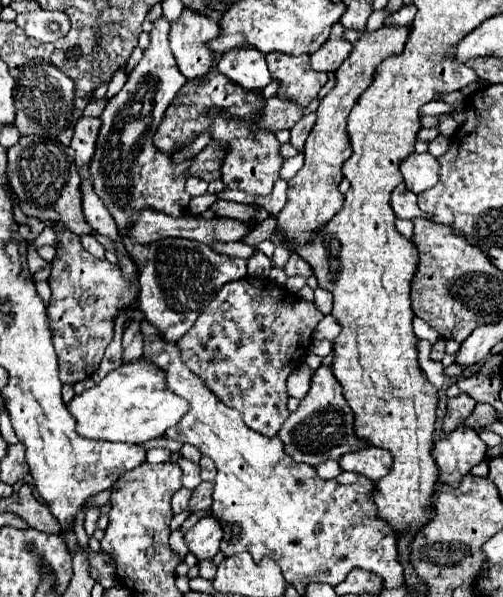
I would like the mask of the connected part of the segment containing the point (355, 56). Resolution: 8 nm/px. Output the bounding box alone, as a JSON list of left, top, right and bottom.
[276,25,410,249]

